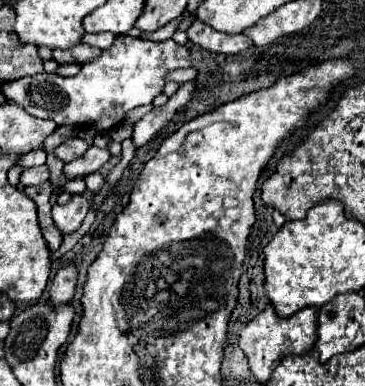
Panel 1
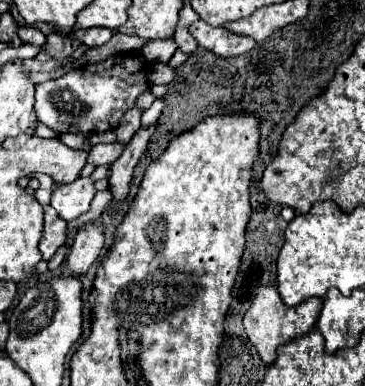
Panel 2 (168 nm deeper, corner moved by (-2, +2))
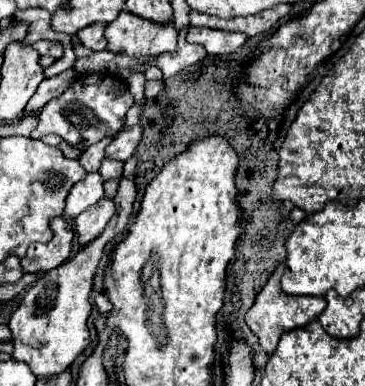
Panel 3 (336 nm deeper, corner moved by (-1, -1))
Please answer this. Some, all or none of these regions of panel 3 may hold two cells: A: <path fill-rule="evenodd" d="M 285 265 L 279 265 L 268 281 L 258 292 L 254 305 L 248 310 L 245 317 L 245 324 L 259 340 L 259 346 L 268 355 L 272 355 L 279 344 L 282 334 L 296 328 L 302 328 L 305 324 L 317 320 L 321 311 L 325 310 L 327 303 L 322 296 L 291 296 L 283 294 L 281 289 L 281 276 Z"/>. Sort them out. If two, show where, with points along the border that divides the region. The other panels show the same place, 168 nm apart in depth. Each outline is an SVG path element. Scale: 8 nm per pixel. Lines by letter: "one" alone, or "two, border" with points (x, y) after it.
A: one

